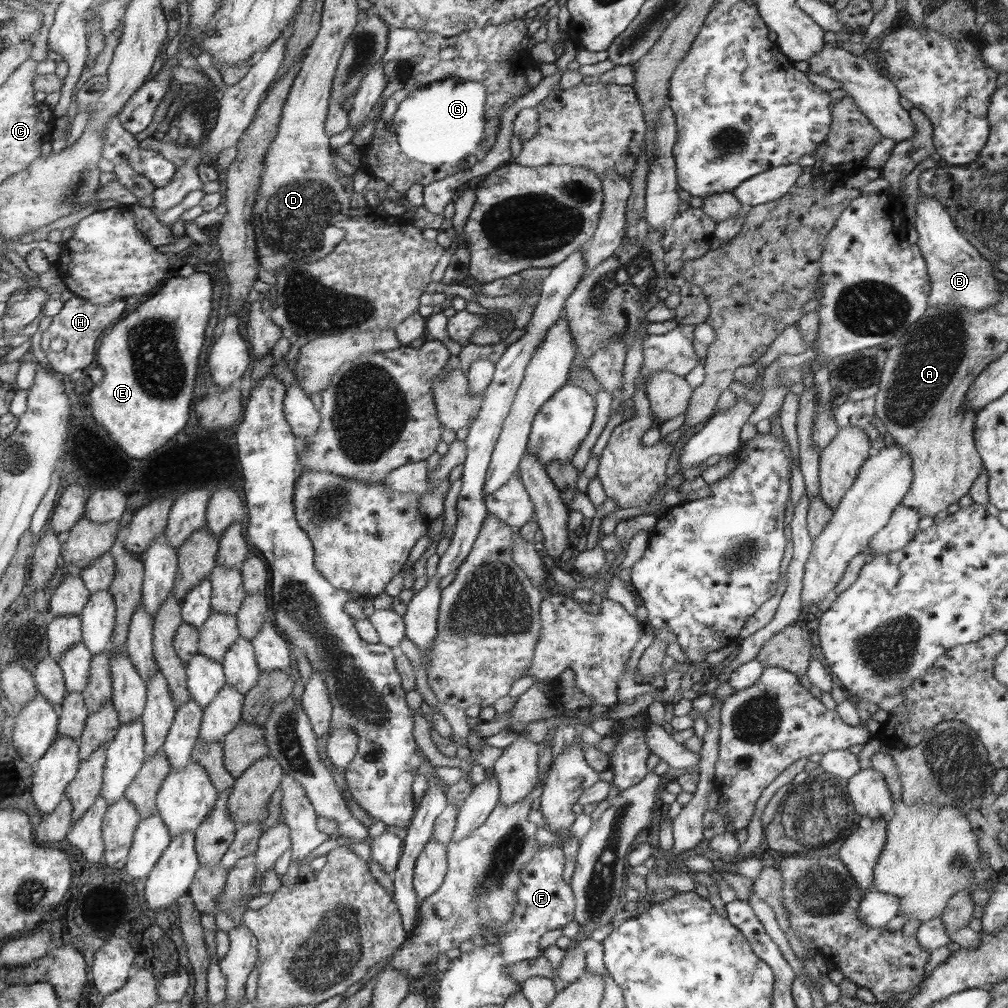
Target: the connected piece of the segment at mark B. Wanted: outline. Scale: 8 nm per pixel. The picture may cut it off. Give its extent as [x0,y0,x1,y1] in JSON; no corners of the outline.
[914,198,1001,312]

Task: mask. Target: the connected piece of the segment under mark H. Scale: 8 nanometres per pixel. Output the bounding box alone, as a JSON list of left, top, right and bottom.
[44,295,128,379]

